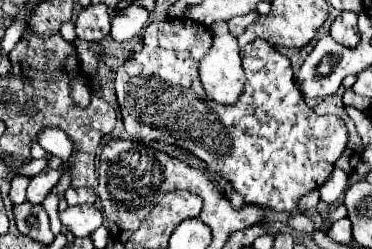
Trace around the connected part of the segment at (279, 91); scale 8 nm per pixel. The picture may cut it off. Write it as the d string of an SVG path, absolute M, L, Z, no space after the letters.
M190 19L152 21L146 27L142 51L134 53L118 69L116 75L116 97L126 131L134 139L166 141L192 151L214 173L228 179L246 203L270 207L274 211L296 209L302 195L324 185L334 169L334 161L342 155L348 141L344 121L334 115L318 117L304 103L304 99L300 99L300 91L294 83L294 73L288 57L278 53L264 39L254 39L252 43L242 47L242 67L246 71L246 83L240 99L234 105L218 105L210 101L194 67L196 33L198 23Z

